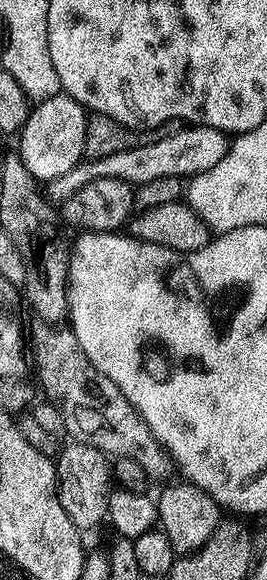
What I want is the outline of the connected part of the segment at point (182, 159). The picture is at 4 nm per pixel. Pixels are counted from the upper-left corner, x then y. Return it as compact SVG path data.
M187 124L182 128L184 130L175 130L164 138L153 139L152 142L140 141L125 152L113 152L113 156L79 161L76 166L69 168L69 172L65 172L65 176L57 176L46 183L46 197L55 204L65 203L73 192L101 178L116 178L132 184L157 180L157 176L177 176L190 180L196 174L209 172L209 168L213 168L213 164L219 163L221 156L227 154L229 138L222 130L194 124Z

